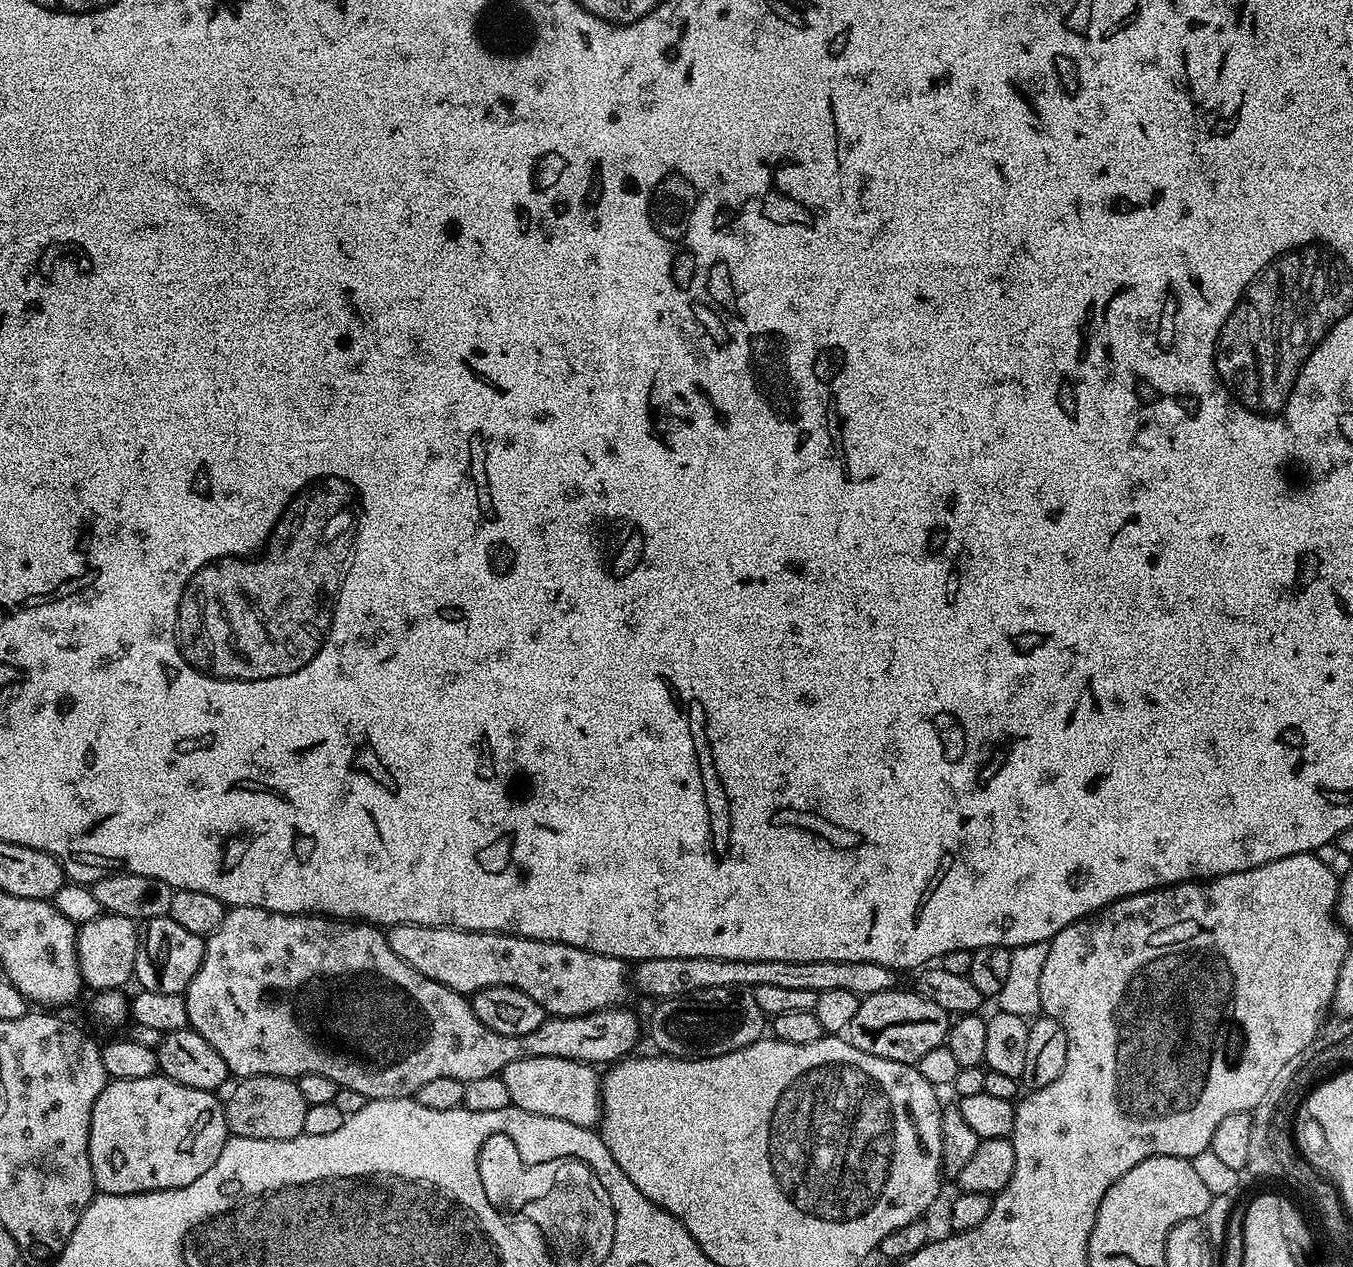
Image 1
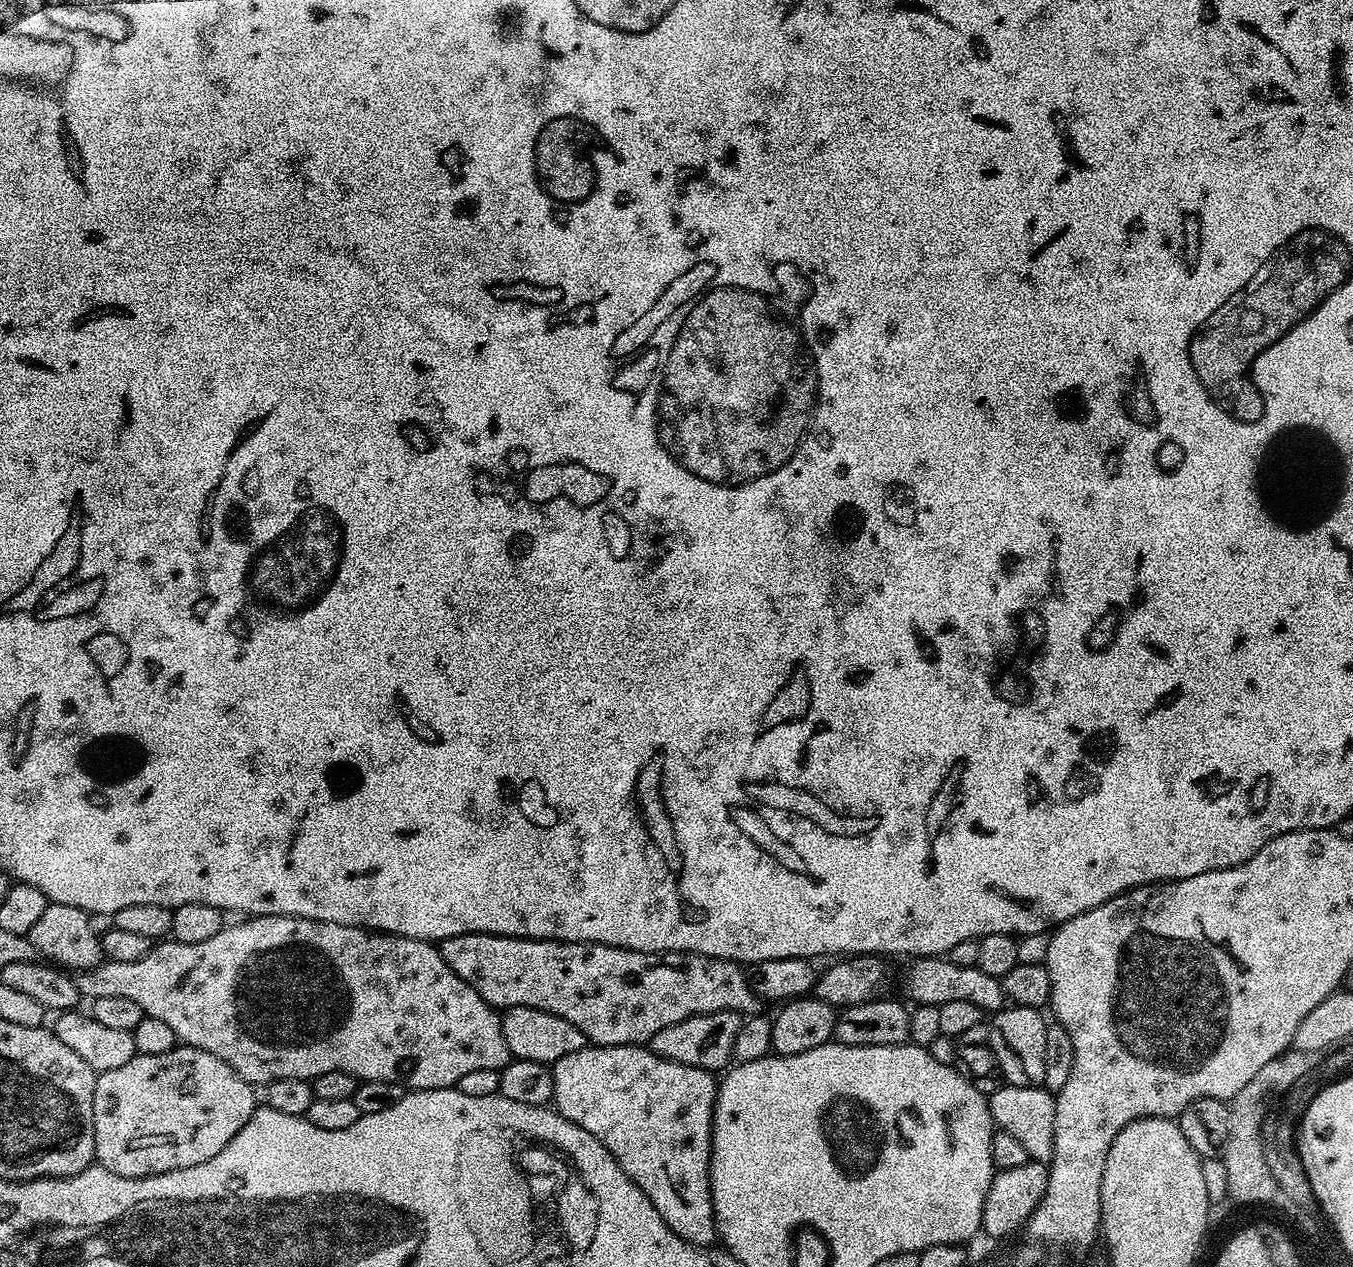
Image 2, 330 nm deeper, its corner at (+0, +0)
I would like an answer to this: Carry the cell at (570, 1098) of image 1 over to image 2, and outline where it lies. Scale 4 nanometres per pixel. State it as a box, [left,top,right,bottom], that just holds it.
[550,1044,718,1246]

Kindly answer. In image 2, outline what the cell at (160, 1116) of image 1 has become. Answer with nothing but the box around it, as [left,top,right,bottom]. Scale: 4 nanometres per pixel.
[94,1046,258,1178]

